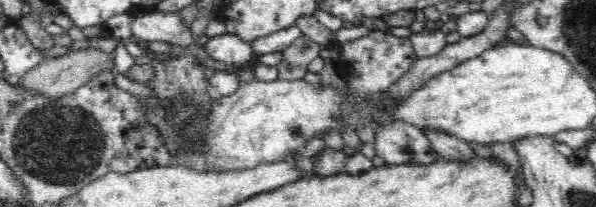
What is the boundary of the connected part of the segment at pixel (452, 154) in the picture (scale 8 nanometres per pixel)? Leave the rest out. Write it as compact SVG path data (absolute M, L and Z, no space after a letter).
M425 128L423 132L431 142L432 149L434 149L441 158L453 161L467 161L477 156L474 149L472 149L465 140L456 138L441 130L429 130L429 128Z

